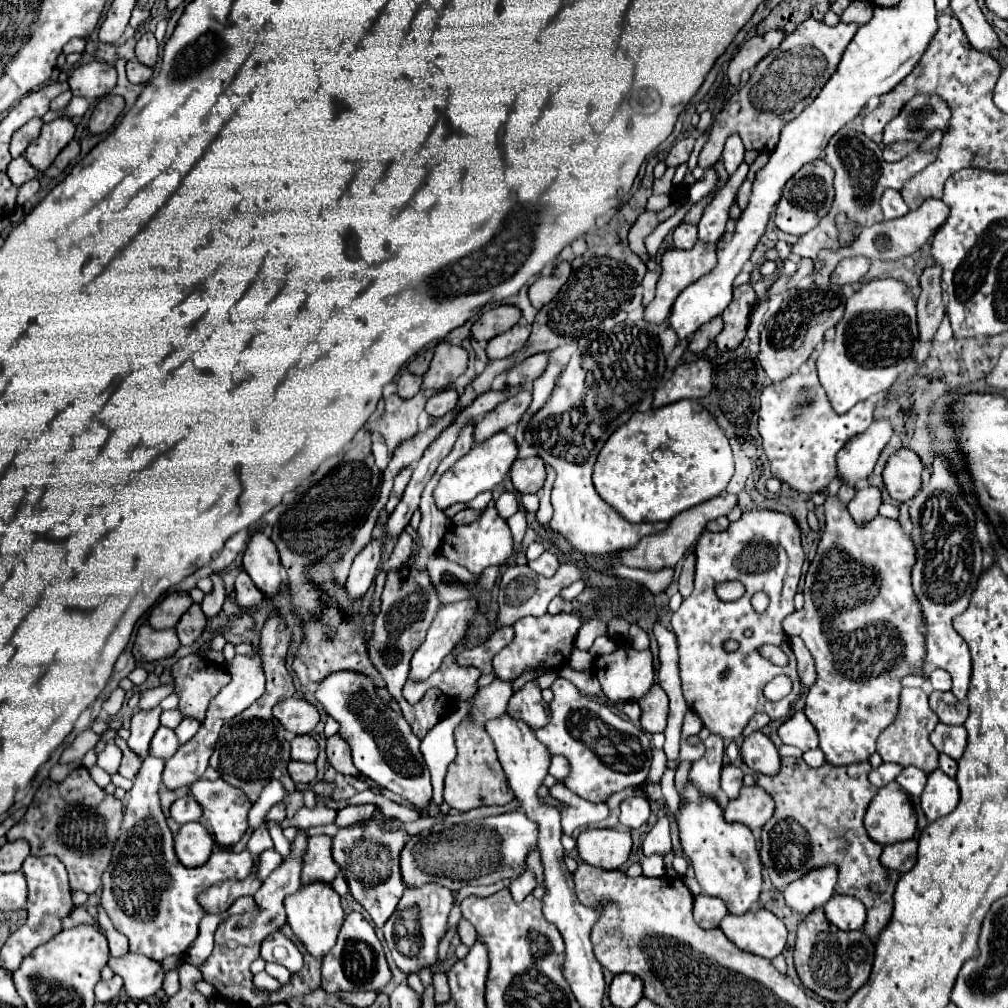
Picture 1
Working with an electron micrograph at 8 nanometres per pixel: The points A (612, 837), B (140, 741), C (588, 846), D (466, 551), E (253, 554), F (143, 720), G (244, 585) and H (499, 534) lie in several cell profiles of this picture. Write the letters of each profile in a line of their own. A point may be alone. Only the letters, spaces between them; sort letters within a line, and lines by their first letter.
A C
B F
D H
E
G

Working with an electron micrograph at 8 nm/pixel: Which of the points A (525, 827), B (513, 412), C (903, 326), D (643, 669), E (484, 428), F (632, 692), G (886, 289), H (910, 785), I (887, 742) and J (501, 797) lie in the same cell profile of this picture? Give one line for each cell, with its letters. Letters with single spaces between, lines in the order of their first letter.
A
B E
C G
D F
H
I
J

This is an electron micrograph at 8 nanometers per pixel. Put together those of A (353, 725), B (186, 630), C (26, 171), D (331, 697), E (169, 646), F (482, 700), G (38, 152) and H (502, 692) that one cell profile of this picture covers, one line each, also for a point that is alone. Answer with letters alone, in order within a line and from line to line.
A D
B
C
E
F H
G

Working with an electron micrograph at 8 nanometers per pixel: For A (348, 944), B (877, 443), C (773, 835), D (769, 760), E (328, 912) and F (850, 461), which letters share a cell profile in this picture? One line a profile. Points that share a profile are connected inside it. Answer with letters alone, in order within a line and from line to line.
A
B F
C
D
E

